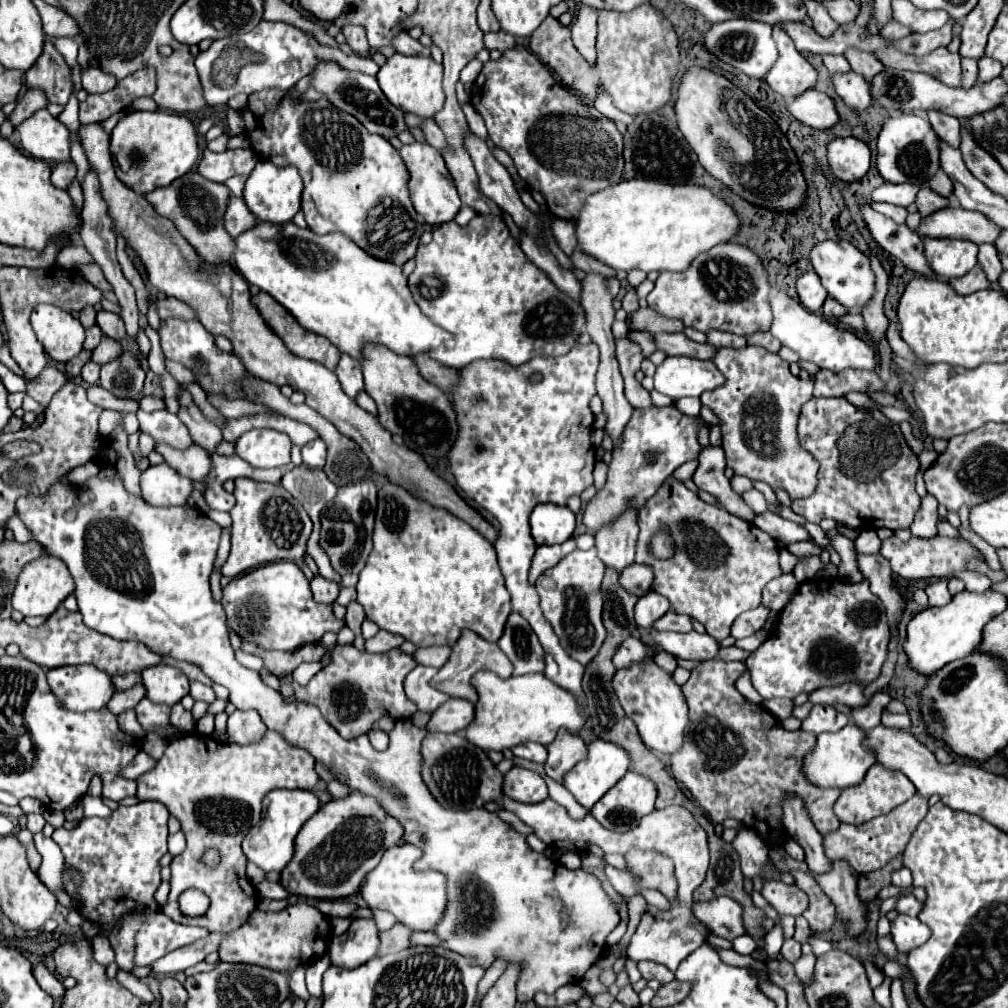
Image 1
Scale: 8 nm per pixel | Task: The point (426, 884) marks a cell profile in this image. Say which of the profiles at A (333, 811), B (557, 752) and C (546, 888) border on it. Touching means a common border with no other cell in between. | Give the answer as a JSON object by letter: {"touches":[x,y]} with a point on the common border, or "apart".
{"A":{"touches":[377,864]},"B":"apart","C":{"touches":[431,869]}}

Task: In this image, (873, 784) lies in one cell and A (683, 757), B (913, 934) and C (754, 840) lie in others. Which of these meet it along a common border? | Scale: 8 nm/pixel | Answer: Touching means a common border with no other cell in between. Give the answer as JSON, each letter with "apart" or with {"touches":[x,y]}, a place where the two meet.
{"A":{"touches":[833,807]},"B":"apart","C":"apart"}

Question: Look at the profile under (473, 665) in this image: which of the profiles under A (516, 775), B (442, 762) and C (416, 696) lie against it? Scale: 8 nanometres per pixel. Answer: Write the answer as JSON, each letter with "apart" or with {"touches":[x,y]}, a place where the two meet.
{"A":"apart","B":"apart","C":{"touches":[436,687]}}

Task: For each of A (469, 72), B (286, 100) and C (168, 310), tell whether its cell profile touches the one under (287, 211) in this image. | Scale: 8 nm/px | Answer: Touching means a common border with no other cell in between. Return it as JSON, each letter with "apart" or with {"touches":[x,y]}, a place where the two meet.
{"A":"apart","B":{"touches":[298,172]},"C":"apart"}

